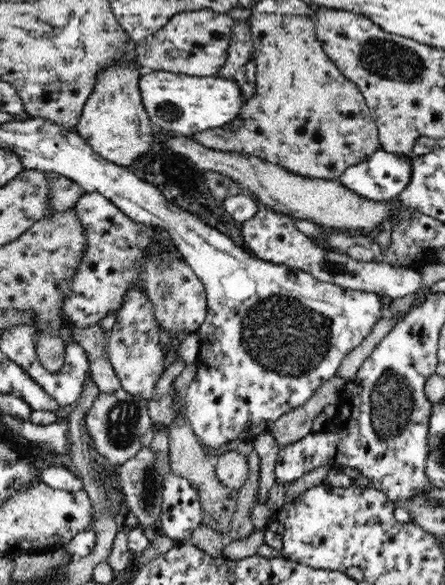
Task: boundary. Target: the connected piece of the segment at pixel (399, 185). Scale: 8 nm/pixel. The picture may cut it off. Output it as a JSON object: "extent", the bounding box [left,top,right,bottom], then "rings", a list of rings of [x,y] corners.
{"extent":[339,148,411,201],"rings":[[[379,148],[357,165],[348,167],[339,177],[341,184],[361,197],[373,201],[397,199],[411,181],[407,156]]]}

